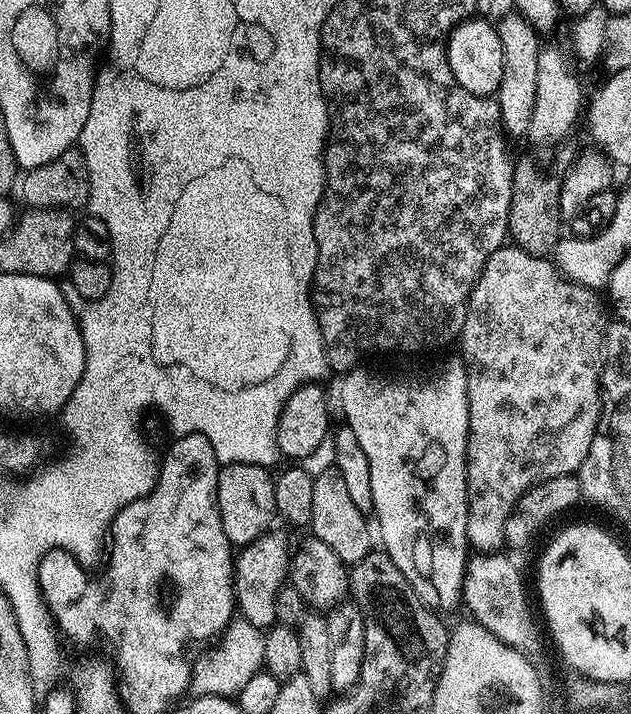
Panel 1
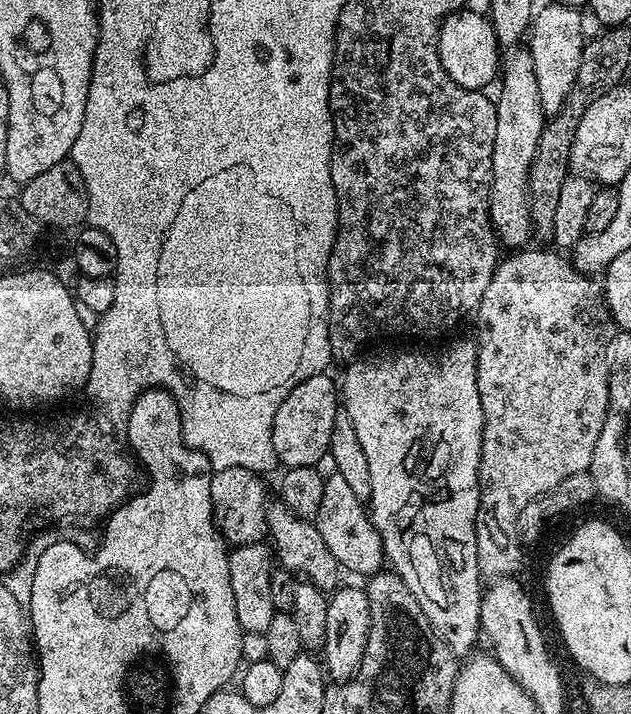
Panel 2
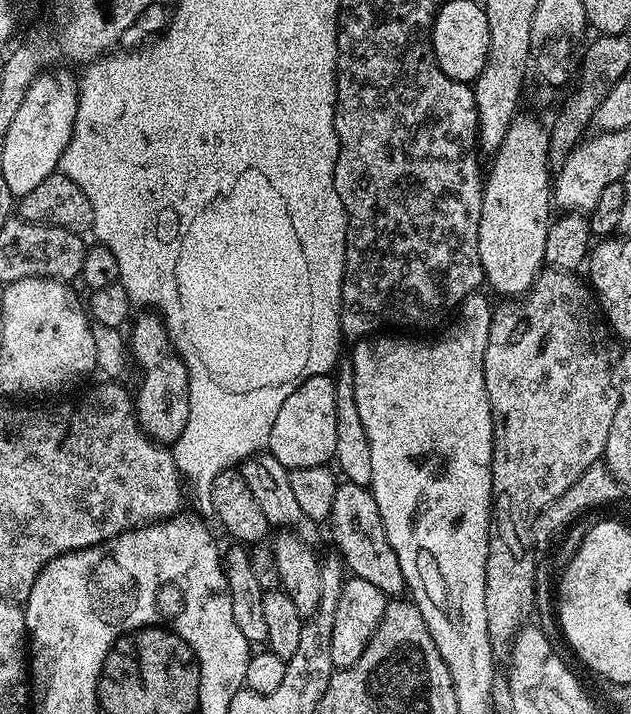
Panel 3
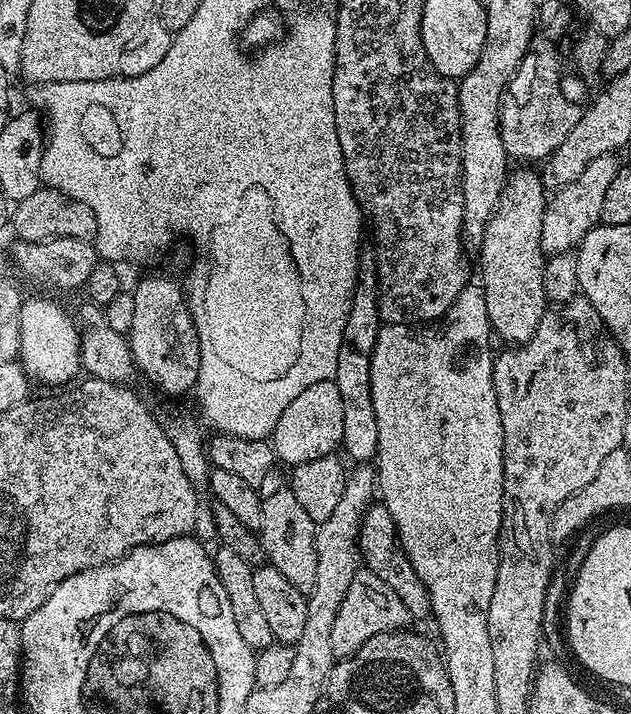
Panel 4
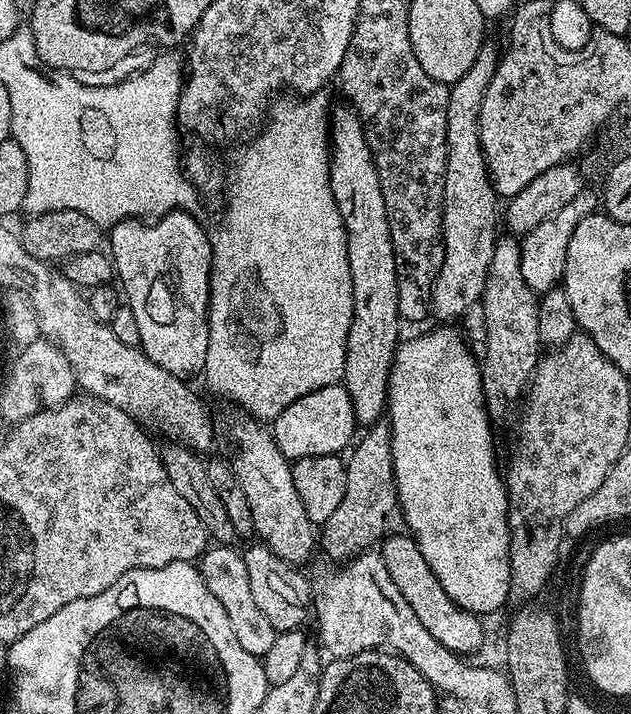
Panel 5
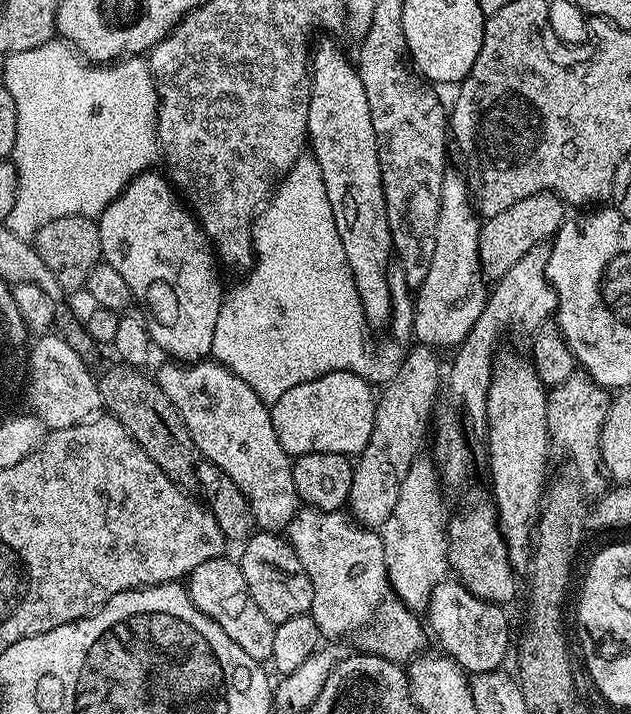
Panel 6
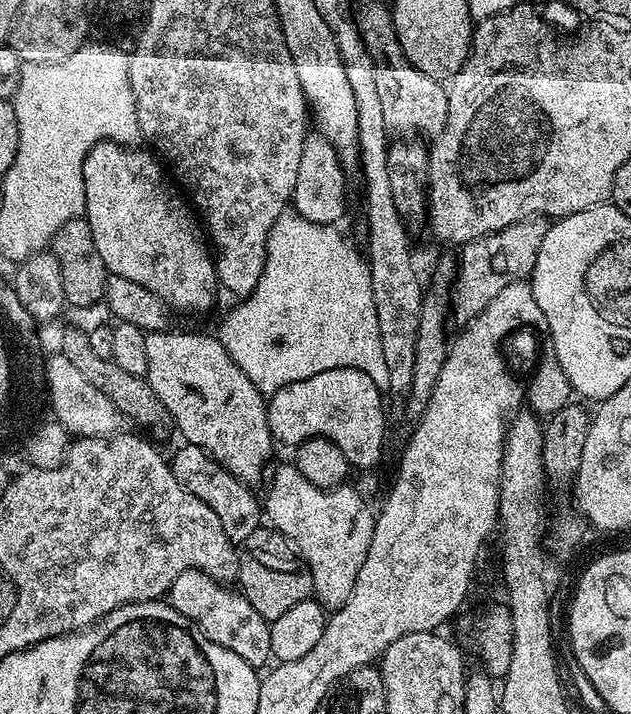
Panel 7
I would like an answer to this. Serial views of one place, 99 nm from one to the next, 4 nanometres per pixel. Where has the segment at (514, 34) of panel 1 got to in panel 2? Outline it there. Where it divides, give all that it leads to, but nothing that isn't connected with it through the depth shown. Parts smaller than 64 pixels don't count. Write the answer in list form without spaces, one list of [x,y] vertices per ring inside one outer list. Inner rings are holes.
[[[517,46],[503,53],[499,84],[500,96],[495,97],[498,130],[494,130],[492,194],[488,216],[492,220],[499,243],[503,247],[505,244],[508,250],[520,250],[529,243],[527,240],[533,235],[528,175],[546,121],[542,98],[538,95],[538,78],[534,78],[534,58],[528,53],[527,47]]]

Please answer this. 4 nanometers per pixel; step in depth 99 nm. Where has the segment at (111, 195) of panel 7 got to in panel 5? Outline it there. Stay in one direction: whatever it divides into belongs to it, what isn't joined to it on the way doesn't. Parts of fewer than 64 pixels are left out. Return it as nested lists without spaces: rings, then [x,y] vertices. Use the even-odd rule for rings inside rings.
[[[188,210],[167,212],[151,222],[124,220],[112,225],[110,255],[123,299],[138,322],[139,348],[150,362],[158,362],[162,370],[181,378],[199,377],[206,366],[208,349],[208,295],[212,285],[212,242],[209,233]]]

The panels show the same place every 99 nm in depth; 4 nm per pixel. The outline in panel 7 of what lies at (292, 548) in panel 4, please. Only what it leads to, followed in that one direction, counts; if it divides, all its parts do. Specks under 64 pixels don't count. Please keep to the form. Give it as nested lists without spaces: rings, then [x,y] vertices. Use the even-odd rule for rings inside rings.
[[[172,331],[146,335],[148,385],[187,443],[209,452],[234,478],[256,486],[260,479],[265,479],[274,447],[266,397],[242,374],[215,335]]]

